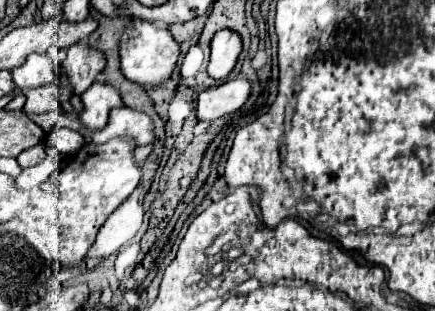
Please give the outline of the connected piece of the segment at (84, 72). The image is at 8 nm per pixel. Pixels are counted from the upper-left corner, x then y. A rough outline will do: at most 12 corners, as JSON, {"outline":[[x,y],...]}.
{"outline":[[87,44],[67,50],[63,68],[71,92],[83,94],[105,68]]}

